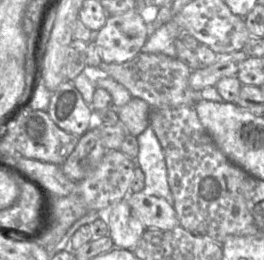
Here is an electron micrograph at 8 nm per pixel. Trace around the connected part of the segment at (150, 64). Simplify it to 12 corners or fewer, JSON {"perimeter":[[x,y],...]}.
{"perimeter":[[141,51],[99,69],[151,108],[195,105],[192,70]]}

